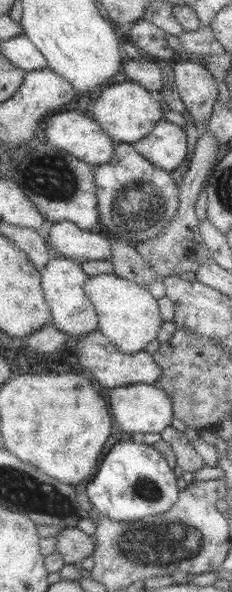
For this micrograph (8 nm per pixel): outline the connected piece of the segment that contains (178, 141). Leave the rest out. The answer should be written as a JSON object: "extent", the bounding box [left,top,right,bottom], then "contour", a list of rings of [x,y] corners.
{"extent":[132,119,187,173],"contour":[[[162,119],[155,124],[149,135],[134,142],[132,146],[154,166],[171,173],[183,164],[187,156],[187,145],[185,129]]]}

